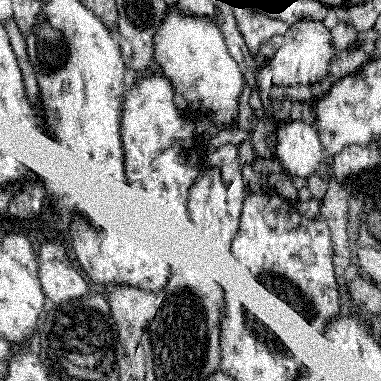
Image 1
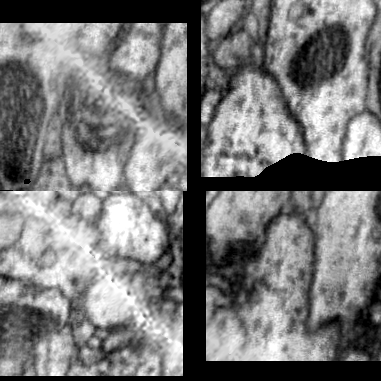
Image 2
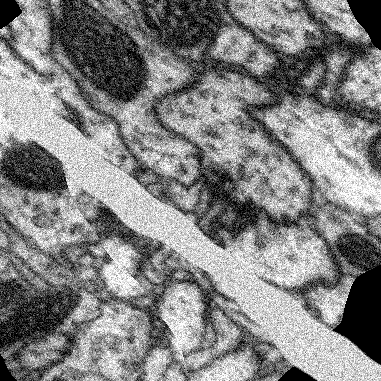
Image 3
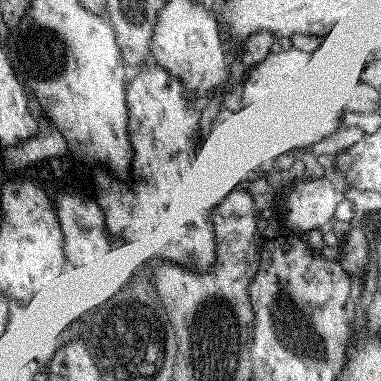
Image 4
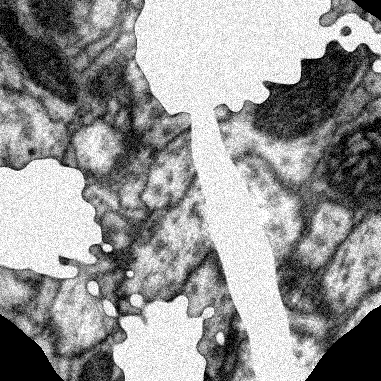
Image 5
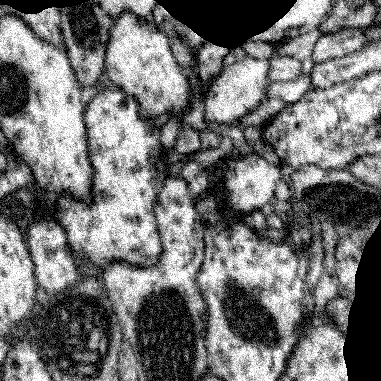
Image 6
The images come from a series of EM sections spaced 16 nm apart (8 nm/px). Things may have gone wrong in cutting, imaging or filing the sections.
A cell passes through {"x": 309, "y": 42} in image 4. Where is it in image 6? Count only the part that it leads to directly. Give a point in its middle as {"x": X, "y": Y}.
{"x": 261, "y": 50}

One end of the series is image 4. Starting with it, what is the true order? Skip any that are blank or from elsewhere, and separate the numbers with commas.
4, 6, 5, 3, 2, 1

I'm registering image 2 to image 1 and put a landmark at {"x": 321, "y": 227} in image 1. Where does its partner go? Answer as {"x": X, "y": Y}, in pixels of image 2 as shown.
{"x": 75, "y": 370}

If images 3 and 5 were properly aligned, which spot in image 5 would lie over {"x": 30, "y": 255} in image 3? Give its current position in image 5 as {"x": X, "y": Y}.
{"x": 120, "y": 51}

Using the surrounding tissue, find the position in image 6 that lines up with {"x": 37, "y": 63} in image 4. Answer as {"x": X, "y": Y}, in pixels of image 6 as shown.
{"x": 1, "y": 99}

